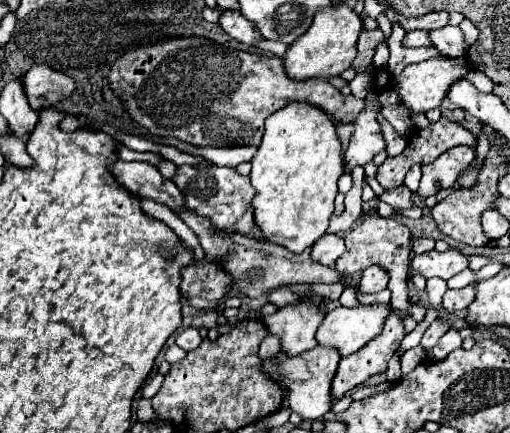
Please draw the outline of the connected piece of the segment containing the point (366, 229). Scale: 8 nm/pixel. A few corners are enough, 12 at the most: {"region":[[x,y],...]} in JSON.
{"region":[[375,212],[345,236],[335,270],[353,276],[379,264],[389,272],[391,302],[421,322],[409,302],[411,234]]}

